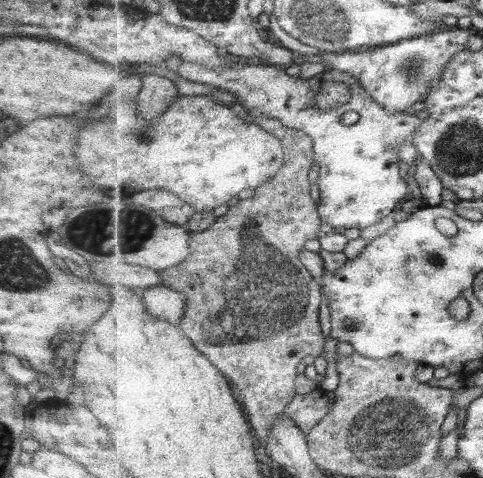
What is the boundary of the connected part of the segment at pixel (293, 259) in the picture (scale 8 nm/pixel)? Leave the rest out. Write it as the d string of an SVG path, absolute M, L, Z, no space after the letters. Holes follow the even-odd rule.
M257 115L255 116L255 118L256 118L255 122L259 126L264 127L264 129L268 130L271 134L277 135L277 138L280 138L281 141L284 142L284 149L285 149L284 168L281 168L281 170L279 170L279 173L271 181L265 182L265 184L261 184L259 188L255 189L255 193L253 196L247 199L239 200L239 202L236 205L233 205L232 207L230 207L227 210L227 212L224 214L224 216L219 217L218 221L215 222L215 224L211 225L211 227L209 227L207 230L204 230L203 232L197 232L197 233L192 232L192 252L189 253L189 257L185 259L185 262L193 262L193 264L195 264L195 272L197 272L197 270L199 270L199 272L205 272L205 270L213 270L213 272L215 272L215 276L225 276L225 278L221 278L221 280L223 280L223 284L211 284L213 288L209 288L209 284L201 284L203 288L199 288L199 290L205 290L205 292L203 292L203 296L221 296L221 298L223 298L225 302L221 302L221 306L193 306L193 304L195 304L195 302L193 302L193 292L195 292L195 290L191 288L193 284L189 284L187 280L189 280L189 278L191 278L191 280L197 280L197 278L199 278L201 274L195 274L195 272L193 272L193 274L189 274L189 270L187 270L187 272L181 272L181 274L179 274L179 272L169 272L168 270L165 270L165 271L161 271L161 278L163 278L163 283L165 286L171 286L171 284L173 284L173 286L171 286L173 290L179 290L179 292L183 292L183 294L187 296L187 307L185 307L185 315L183 315L183 319L181 319L181 322L179 324L181 328L185 328L185 326L187 326L187 320L189 320L189 308L195 308L195 310L193 310L193 314L195 314L195 316L199 316L199 318L203 320L203 322L201 322L201 326L199 326L197 330L193 330L193 332L189 332L189 330L184 330L184 331L186 332L187 336L191 336L191 334L193 334L193 336L195 336L195 334L199 334L199 336L201 336L201 340L199 340L199 342L196 342L199 350L201 350L201 352L203 352L210 359L212 359L212 364L217 369L219 369L220 372L223 373L225 377L227 377L229 380L231 380L234 383L233 389L237 392L238 398L242 401L242 406L245 406L246 414L249 414L249 422L253 423L254 433L257 434L258 441L262 442L262 445L263 445L262 447L266 449L266 438L268 438L268 435L272 433L272 429L273 429L273 426L275 426L276 424L277 417L279 417L281 414L284 413L288 405L293 401L293 398L296 397L298 394L296 392L296 379L298 378L297 365L301 362L301 360L303 360L303 358L305 358L305 356L313 356L315 358L316 357L324 358L323 348L325 348L325 340L327 339L328 336L323 336L323 332L321 332L321 326L319 326L319 308L321 308L321 300L323 300L323 292L322 292L323 288L319 283L319 279L314 277L311 274L311 272L309 272L309 269L304 265L304 262L301 260L301 257L300 257L300 252L302 250L305 250L305 242L307 242L307 240L315 240L315 238L318 239L321 232L323 232L323 228L324 228L324 220L321 218L320 208L317 206L317 202L313 200L313 196L311 196L311 190L309 190L309 186L311 186L311 182L309 182L309 170L311 170L311 164L315 162L315 156L316 156L316 150L314 149L313 139L302 130L297 130L294 128L286 127L285 124L283 124L283 121L281 121L281 119L267 117L267 115ZM223 312L227 312L227 314L225 314L225 318L227 318L227 328L221 328L221 332L217 332L217 326L215 326L215 330L213 330L213 324L211 324L211 322L207 322L207 320L213 320L213 314L215 314L215 316L219 316L219 318L223 318ZM223 336L225 336L225 340L227 340L227 352L225 352L223 348L213 348L215 344L221 344L221 346L223 346Z

